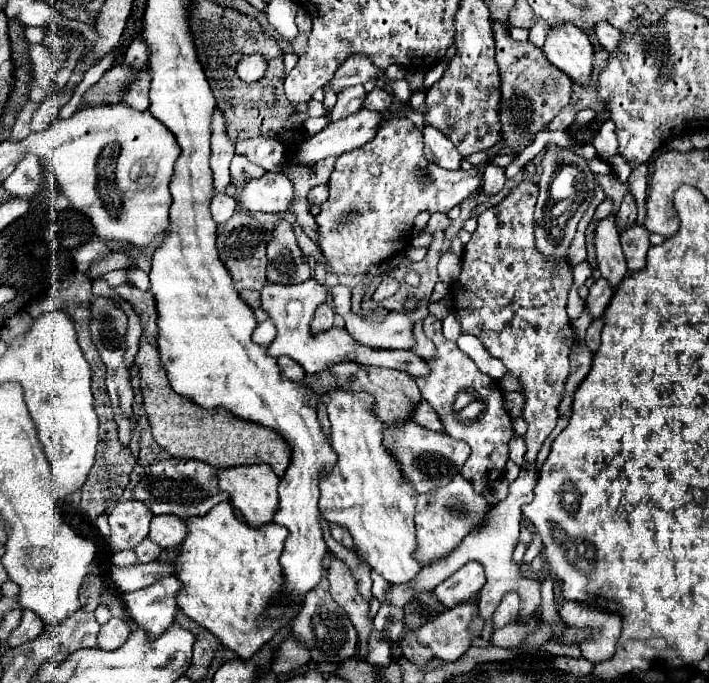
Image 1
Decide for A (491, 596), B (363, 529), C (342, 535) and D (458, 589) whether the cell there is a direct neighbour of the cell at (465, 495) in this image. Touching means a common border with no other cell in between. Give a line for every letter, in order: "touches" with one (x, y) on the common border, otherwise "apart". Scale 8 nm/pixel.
A: touches (460, 541)
B: touches (415, 533)
C: apart
D: apart

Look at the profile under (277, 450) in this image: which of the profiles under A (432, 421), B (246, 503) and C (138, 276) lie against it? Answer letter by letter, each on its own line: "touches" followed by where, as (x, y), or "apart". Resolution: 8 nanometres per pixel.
A: apart
B: touches (253, 464)
C: touches (137, 287)

